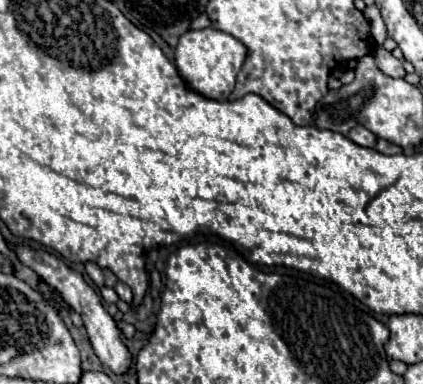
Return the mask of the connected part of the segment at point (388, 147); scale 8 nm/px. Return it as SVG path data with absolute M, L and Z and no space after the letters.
M376 139L374 149L376 149L376 151L380 151L380 153L384 153L384 155L396 155L396 153L400 153L400 151L402 151L398 145L394 145L394 143L386 141L386 139Z

